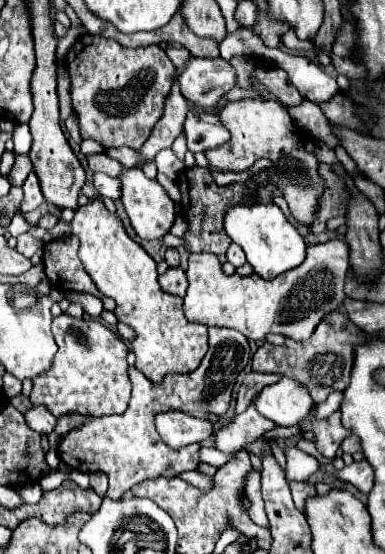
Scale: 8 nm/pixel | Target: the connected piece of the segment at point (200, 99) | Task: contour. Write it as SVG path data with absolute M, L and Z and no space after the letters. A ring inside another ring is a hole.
M193 57L187 63L187 69L179 77L183 97L201 107L211 109L215 107L221 97L237 85L237 73L233 65L221 57L217 59L199 59Z

